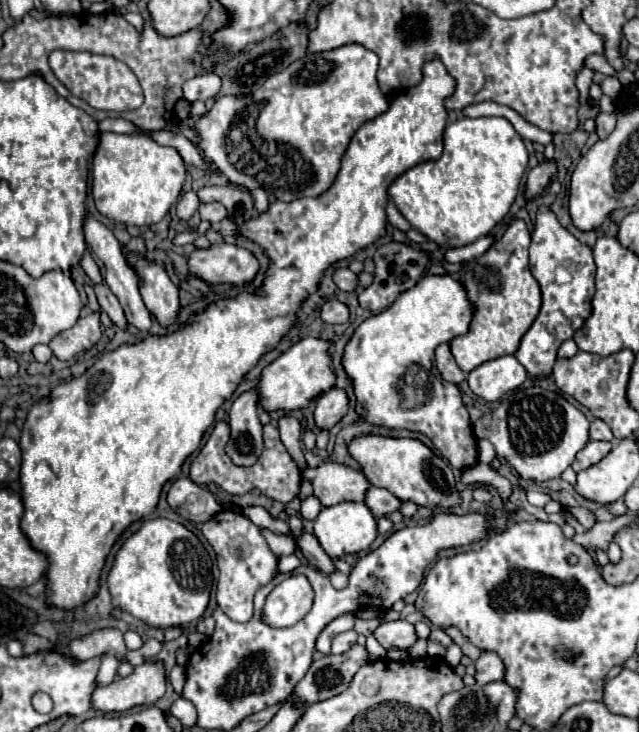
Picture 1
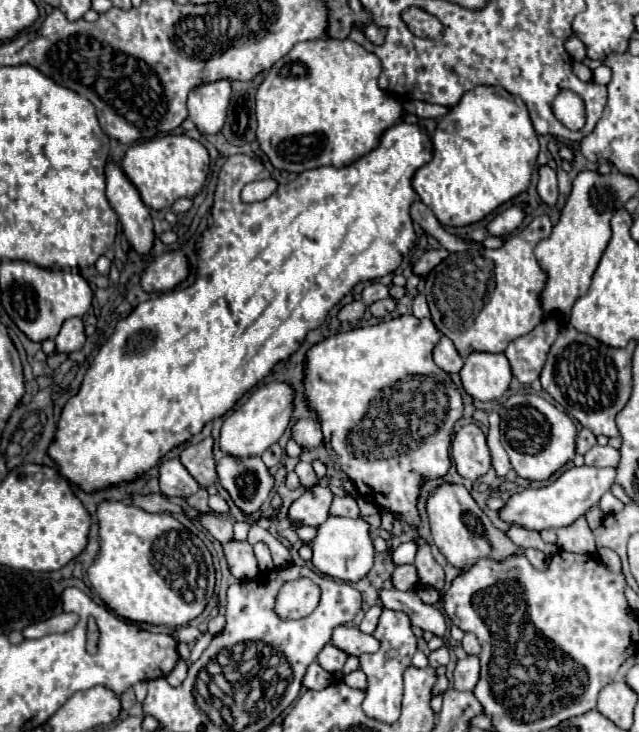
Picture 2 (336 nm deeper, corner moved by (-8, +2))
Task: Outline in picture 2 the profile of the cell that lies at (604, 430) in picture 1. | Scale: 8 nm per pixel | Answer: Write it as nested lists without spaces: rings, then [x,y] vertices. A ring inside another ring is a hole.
[[[581,428],[579,434],[577,434],[577,440],[575,440],[575,448],[577,448],[577,454],[585,454],[589,448],[593,448],[597,444],[595,436],[591,430],[585,430]]]

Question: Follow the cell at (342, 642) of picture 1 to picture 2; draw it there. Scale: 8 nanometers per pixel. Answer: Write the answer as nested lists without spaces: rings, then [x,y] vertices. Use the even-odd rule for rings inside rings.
[[[329,644],[317,656],[319,666],[331,674],[339,672],[343,668],[345,660],[347,660],[347,654],[341,654],[341,650],[333,650],[333,646],[329,646]]]

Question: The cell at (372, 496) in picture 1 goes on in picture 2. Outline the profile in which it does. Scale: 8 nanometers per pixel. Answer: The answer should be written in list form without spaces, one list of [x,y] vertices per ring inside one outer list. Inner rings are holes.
[[[345,494],[341,498],[333,498],[333,504],[329,506],[329,516],[343,516],[343,518],[357,518],[359,516],[359,508],[357,502]]]

